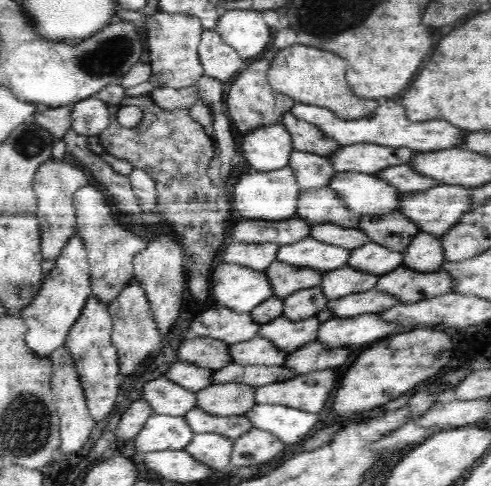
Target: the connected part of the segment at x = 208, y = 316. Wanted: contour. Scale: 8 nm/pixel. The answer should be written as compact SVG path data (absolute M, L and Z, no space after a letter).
M213 306L192 322L192 332L199 337L216 338L231 345L254 338L260 326L260 323L252 321L250 312Z

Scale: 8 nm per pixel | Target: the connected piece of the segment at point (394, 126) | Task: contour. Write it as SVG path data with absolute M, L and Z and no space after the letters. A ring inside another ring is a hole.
M382 100L380 104L382 106L378 106L369 116L352 120L337 118L331 110L314 106L312 103L297 102L291 109L291 114L296 119L314 124L326 137L333 138L342 146L370 142L380 146L411 147L416 152L428 153L466 145L468 132L452 126L446 120L438 118L426 122L410 122L411 119L405 115L403 105L398 106L391 100Z

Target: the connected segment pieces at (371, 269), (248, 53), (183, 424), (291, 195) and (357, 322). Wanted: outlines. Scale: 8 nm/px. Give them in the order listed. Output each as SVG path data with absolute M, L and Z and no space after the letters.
M368 241L353 250L348 266L370 274L382 275L403 266L406 255L402 251L392 251L378 243Z
M230 10L220 16L215 30L222 40L232 46L234 50L247 61L254 60L254 56L265 55L266 46L272 42L272 32L264 22L262 11L257 10Z
M153 414L134 438L134 447L140 454L159 450L180 450L190 444L194 431L186 417Z
M286 165L284 168L271 171L251 171L243 174L232 190L236 213L240 218L277 221L298 215L299 196L303 189L299 187L298 175L294 168Z
M380 313L361 314L350 318L333 316L320 324L316 341L324 343L326 349L370 346L383 337L402 330L402 326L382 320Z

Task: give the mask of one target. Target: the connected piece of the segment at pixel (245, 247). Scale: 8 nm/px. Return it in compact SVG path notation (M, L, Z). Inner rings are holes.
M232 242L225 247L222 263L240 264L264 271L277 260L279 246L274 242Z

